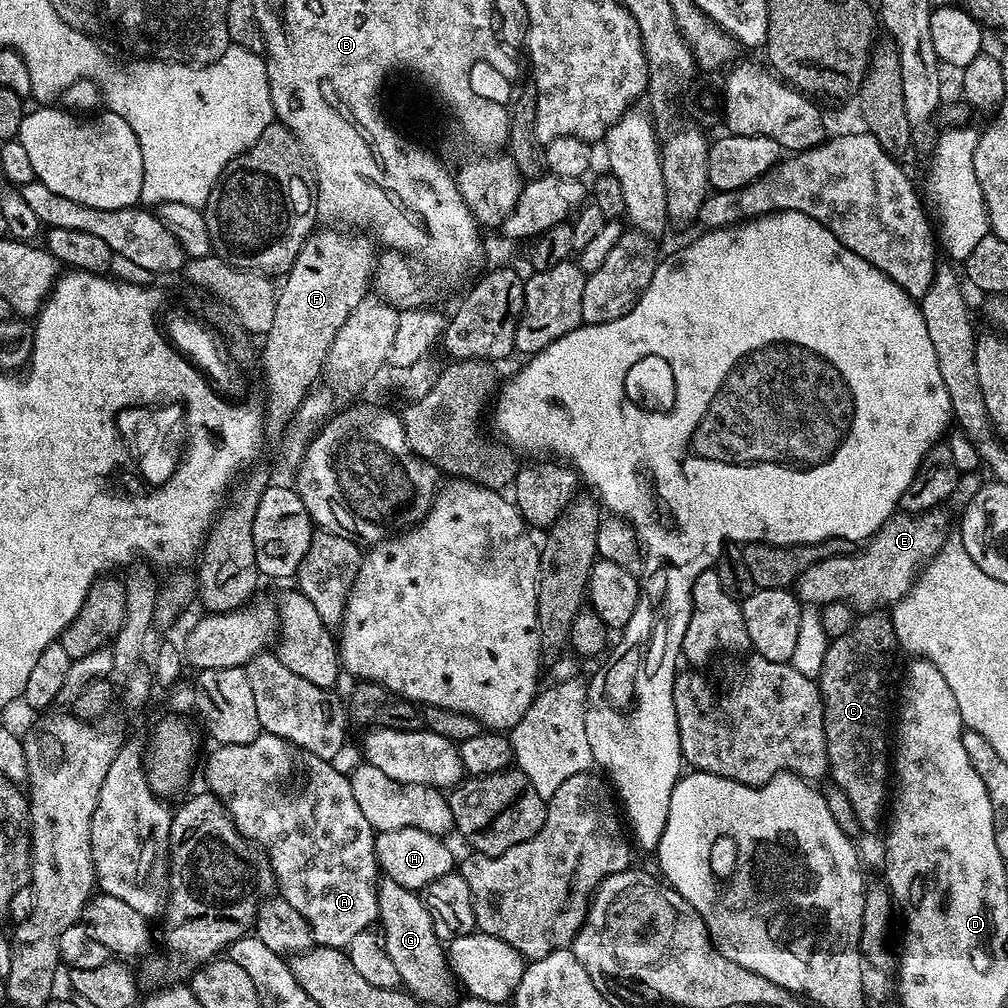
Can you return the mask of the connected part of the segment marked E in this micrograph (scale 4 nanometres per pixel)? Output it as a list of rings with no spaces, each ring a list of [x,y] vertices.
[[[929,510],[915,514],[893,514],[863,545],[861,552],[849,551],[843,556],[828,556],[825,560],[814,562],[809,568],[801,572],[794,581],[794,591],[801,601],[808,606],[823,606],[839,604],[841,602],[851,606],[857,613],[868,614],[880,603],[895,605],[912,588],[916,577],[924,570],[924,565],[944,547],[948,537],[948,516],[942,510]]]

